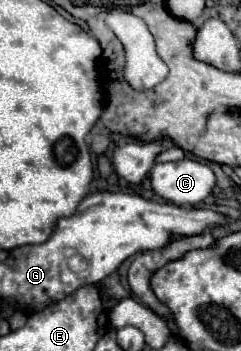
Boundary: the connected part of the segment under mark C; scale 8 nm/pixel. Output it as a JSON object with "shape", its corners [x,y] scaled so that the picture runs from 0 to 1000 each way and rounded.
{"shape":[[[763,450],[747,462],[672,462],[631,479],[622,496],[639,547],[722,581],[822,587],[896,530],[871,473]]]}

